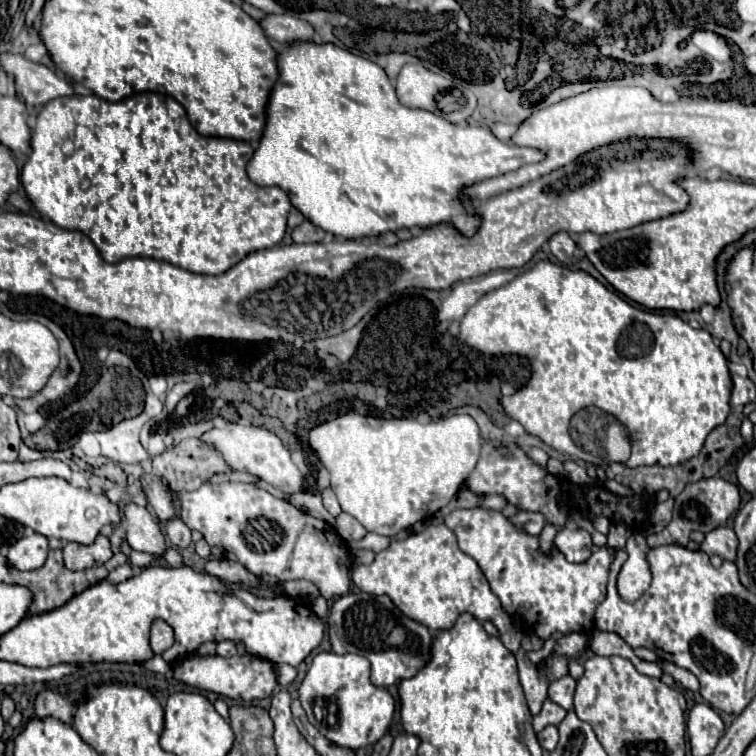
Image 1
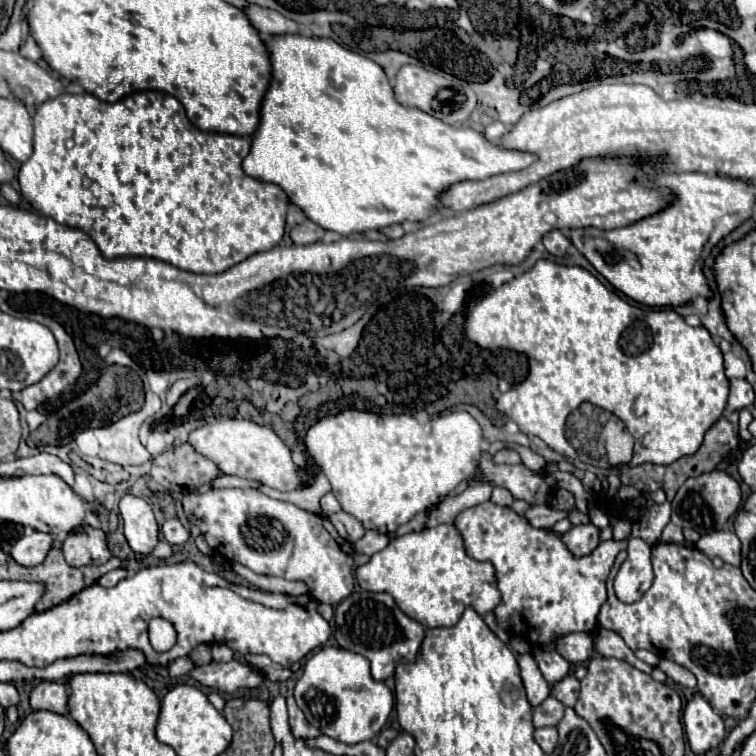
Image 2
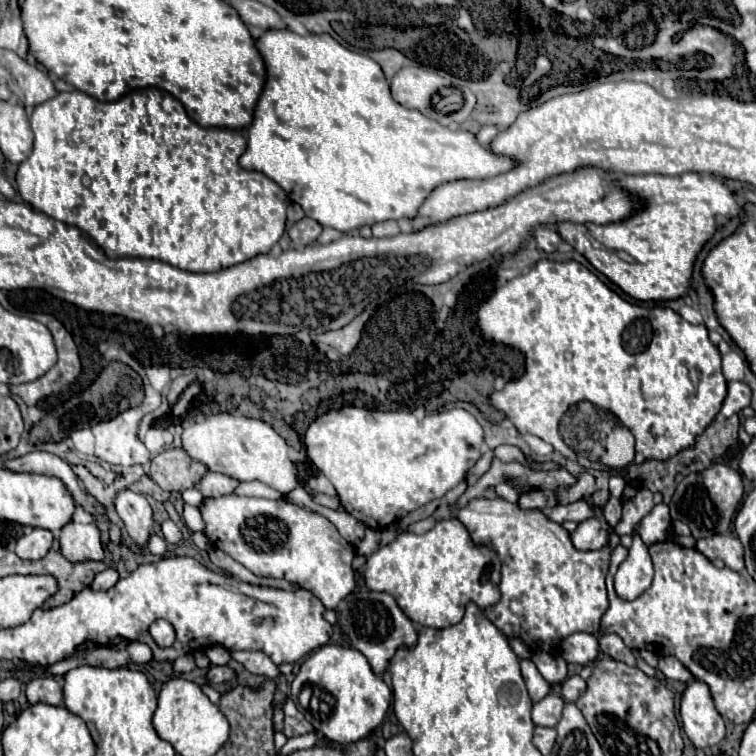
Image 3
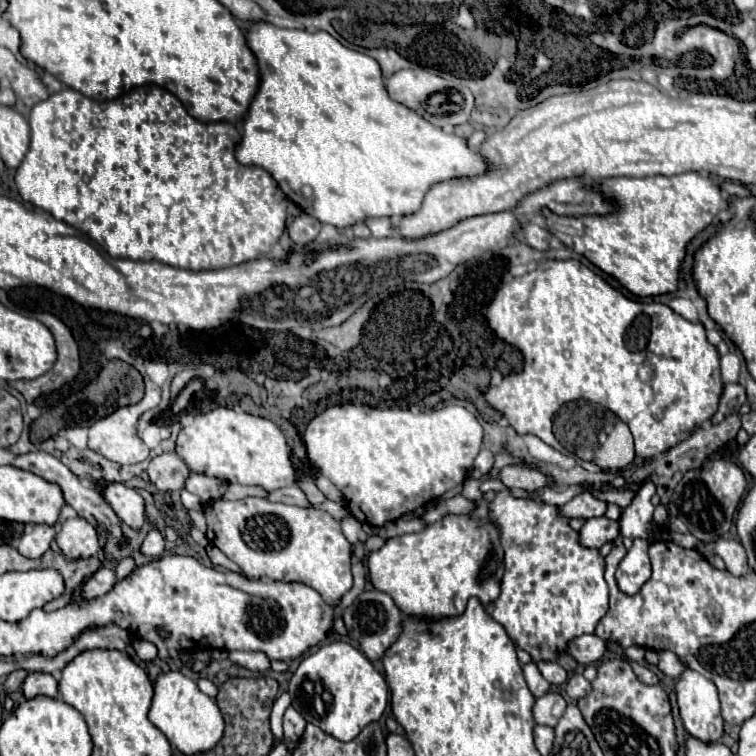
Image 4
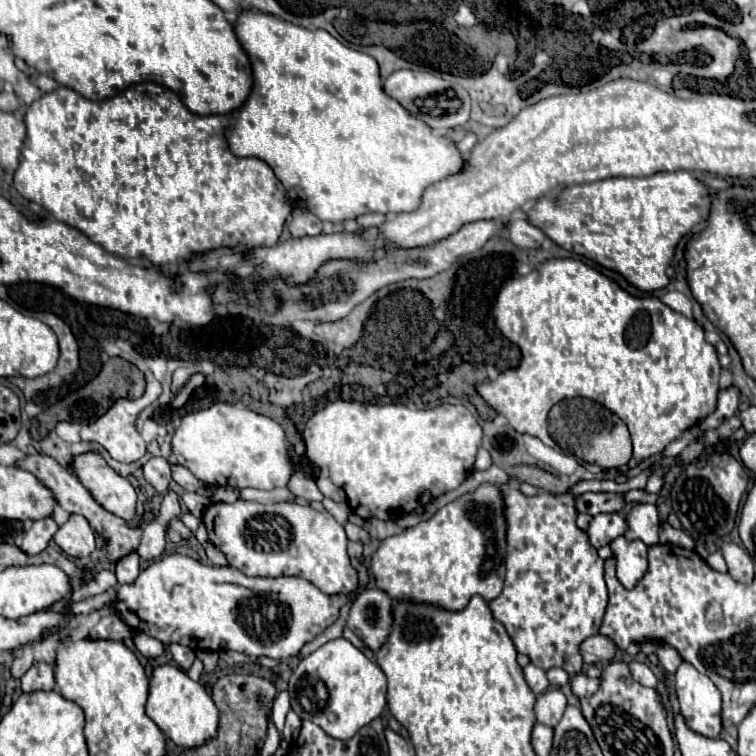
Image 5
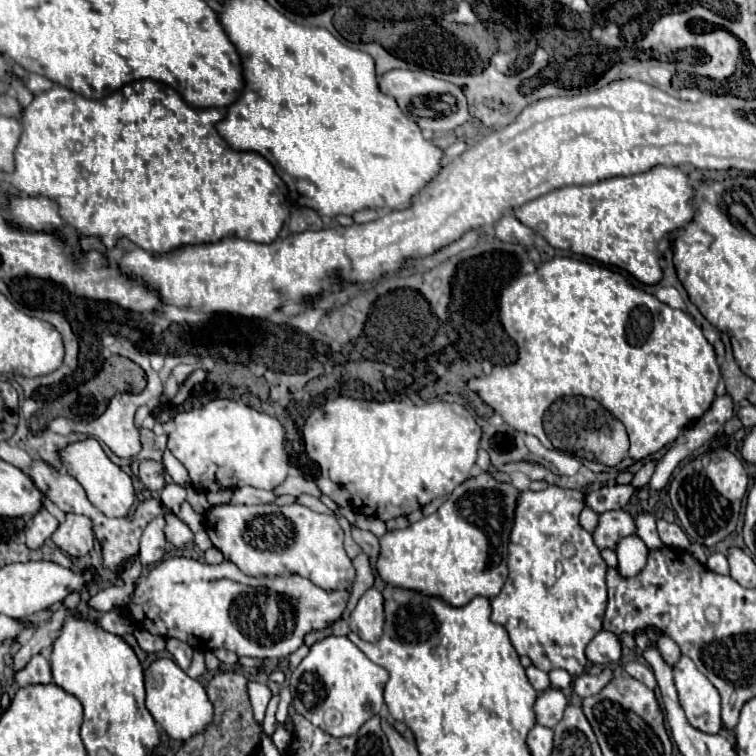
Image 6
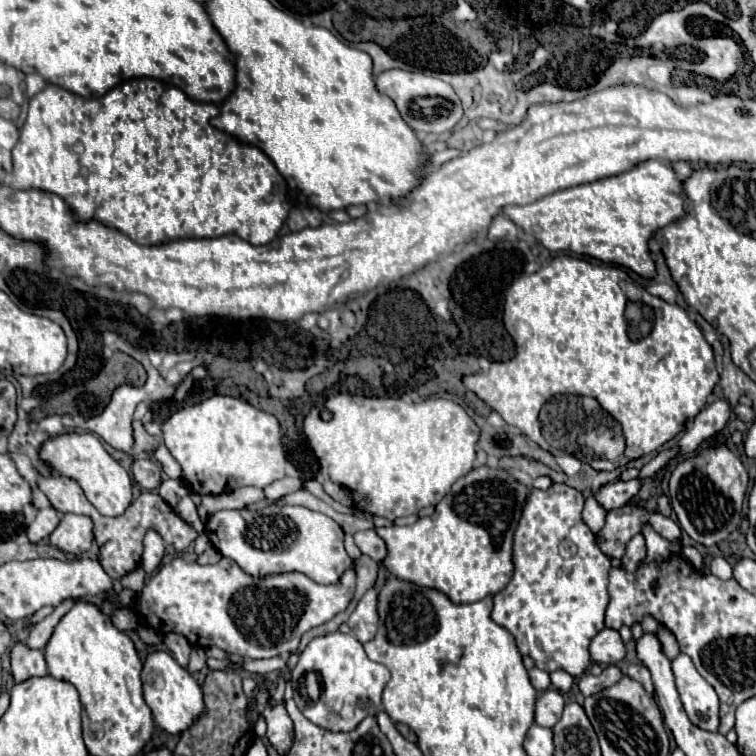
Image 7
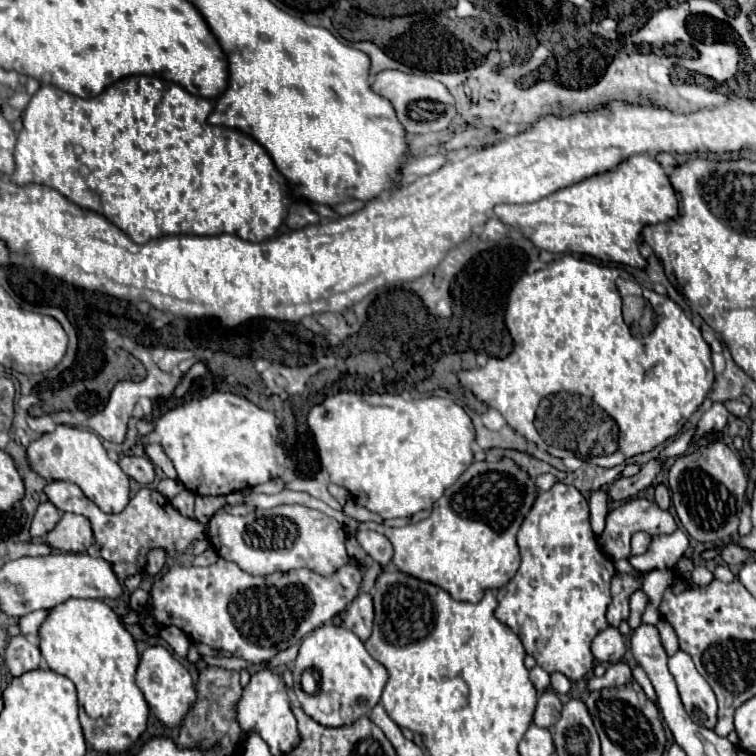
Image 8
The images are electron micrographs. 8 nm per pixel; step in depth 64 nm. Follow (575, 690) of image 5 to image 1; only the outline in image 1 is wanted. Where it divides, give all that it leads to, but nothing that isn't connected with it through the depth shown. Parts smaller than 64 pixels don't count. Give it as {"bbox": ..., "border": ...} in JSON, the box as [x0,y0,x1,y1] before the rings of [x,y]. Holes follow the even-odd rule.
{"bbox":[548,676,576,710],"border":[[[564,676],[560,680],[550,682],[550,686],[548,686],[548,698],[552,702],[560,704],[564,710],[570,710],[572,708],[574,688],[576,688],[576,680],[572,676]]]}

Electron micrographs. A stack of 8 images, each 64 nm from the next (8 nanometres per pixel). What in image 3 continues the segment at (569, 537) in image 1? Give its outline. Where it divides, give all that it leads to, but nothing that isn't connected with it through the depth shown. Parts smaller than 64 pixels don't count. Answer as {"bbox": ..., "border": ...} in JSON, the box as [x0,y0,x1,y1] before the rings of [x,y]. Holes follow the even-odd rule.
{"bbox":[570,518,608,550],"border":[[[588,518],[578,524],[578,528],[570,534],[576,550],[598,550],[608,542],[608,524],[606,520]]]}

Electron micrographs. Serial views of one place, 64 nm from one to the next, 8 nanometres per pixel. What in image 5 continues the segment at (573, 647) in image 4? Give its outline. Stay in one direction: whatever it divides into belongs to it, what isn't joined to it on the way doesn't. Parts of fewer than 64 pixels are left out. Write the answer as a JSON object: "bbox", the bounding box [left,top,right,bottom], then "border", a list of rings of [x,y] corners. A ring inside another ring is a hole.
{"bbox":[580,634,616,666],"border":[[[594,634],[594,636],[590,636],[590,638],[586,638],[582,642],[580,654],[582,654],[584,664],[596,664],[596,666],[602,664],[604,666],[604,664],[608,664],[614,658],[616,646],[612,644],[610,638]]]}

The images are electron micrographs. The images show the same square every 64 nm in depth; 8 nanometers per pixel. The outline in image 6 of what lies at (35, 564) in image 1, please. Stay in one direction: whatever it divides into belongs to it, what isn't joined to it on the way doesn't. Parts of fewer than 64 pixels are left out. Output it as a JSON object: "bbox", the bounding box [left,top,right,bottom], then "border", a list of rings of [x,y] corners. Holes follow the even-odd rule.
{"bbox":[26,510,58,550],"border":[[[48,510],[38,512],[26,530],[26,546],[30,550],[38,550],[54,534],[56,528],[58,528],[58,520]]]}

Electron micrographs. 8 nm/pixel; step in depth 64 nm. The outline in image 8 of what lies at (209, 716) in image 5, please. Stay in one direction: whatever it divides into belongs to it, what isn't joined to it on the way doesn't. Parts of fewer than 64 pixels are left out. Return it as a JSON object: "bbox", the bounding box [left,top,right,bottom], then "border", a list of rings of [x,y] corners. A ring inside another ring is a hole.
{"bbox":[136,646,198,728],"border":[[[150,646],[144,650],[144,654],[140,658],[136,682],[150,706],[152,714],[168,728],[182,726],[182,718],[186,718],[186,710],[190,710],[190,706],[194,706],[194,698],[198,698],[190,672],[164,646]]]}

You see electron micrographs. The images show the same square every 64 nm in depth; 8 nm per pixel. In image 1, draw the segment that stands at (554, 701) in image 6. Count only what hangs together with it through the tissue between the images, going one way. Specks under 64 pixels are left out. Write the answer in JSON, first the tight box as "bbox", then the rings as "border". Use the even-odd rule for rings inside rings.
{"bbox":[534,700,566,734],"border":[[[546,700],[544,706],[542,706],[542,710],[540,710],[540,714],[534,716],[534,732],[536,732],[536,734],[542,732],[548,724],[558,726],[564,719],[564,716],[566,716],[566,710],[564,710],[562,706],[558,706],[558,704],[552,702],[552,700]]]}

